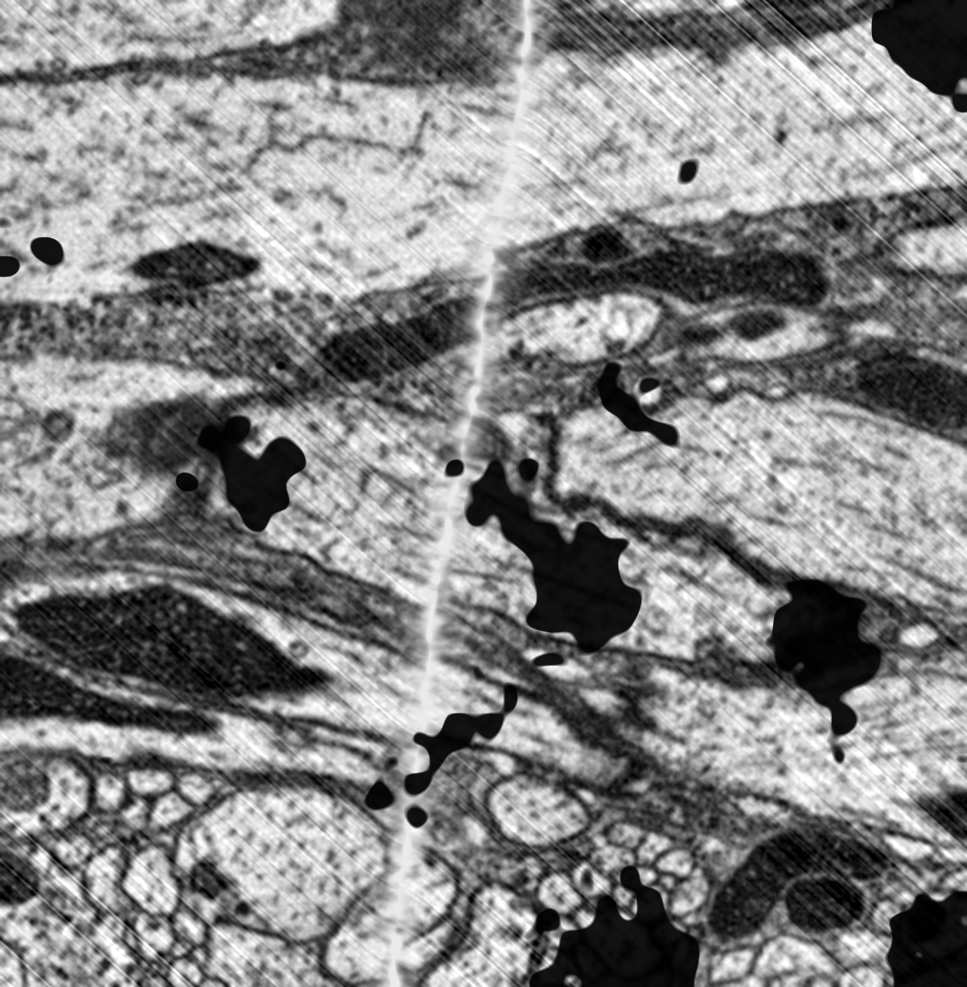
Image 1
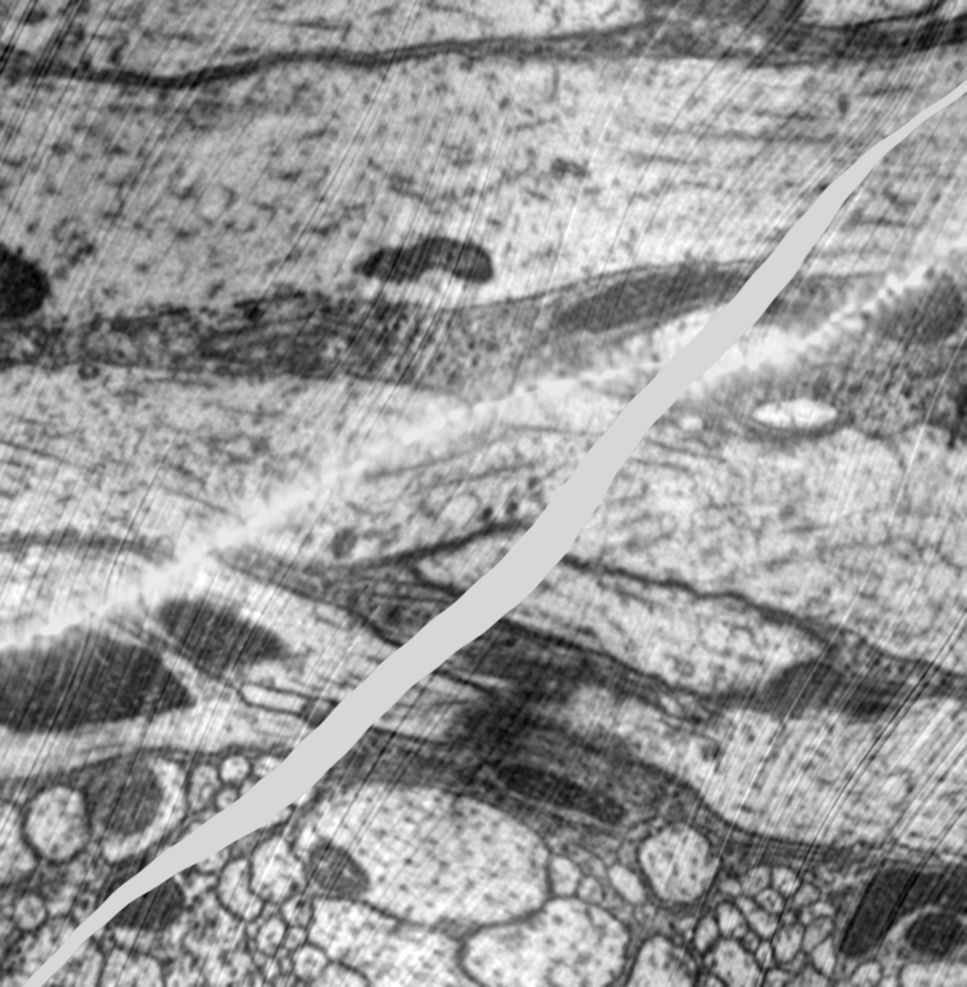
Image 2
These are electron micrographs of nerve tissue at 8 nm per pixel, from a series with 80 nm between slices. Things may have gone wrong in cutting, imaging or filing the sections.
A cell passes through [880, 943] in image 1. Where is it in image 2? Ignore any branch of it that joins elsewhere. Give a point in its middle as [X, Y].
[919, 979]

